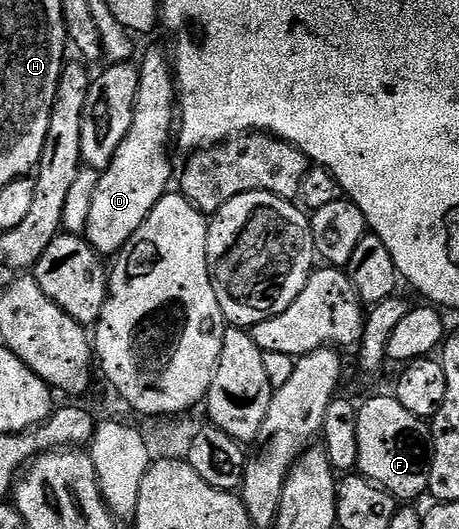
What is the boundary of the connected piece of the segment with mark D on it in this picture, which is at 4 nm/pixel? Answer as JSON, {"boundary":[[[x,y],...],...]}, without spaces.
{"boundary":[[[150,50],[143,56],[138,66],[138,91],[132,116],[132,128],[128,128],[128,136],[120,140],[120,148],[108,164],[106,170],[98,174],[98,183],[92,192],[92,206],[88,208],[88,220],[84,237],[93,250],[99,255],[117,255],[122,245],[140,228],[140,224],[156,208],[156,204],[171,189],[170,158],[166,155],[166,145],[172,142],[172,127],[176,122],[176,83],[171,59],[162,50]]]}

